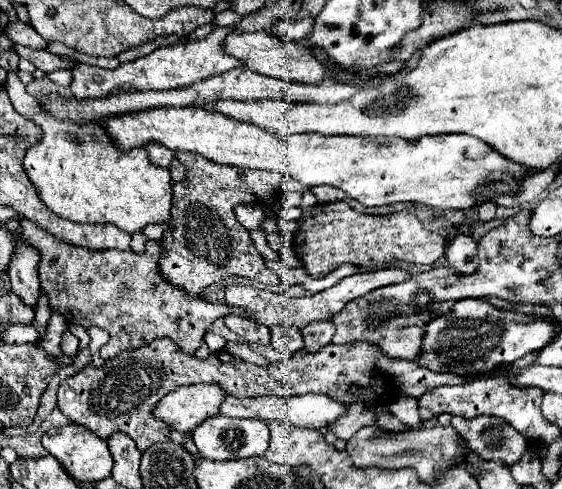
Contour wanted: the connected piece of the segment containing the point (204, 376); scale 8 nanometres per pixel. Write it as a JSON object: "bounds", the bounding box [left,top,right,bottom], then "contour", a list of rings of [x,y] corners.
{"bounds":[57,338,395,452],"contour":[[[159,338],[137,350],[121,352],[119,356],[105,360],[105,364],[99,368],[87,364],[59,386],[57,404],[65,416],[69,416],[75,424],[89,428],[99,438],[107,440],[113,432],[125,432],[137,442],[137,448],[145,452],[155,442],[169,441],[171,429],[168,424],[153,418],[153,408],[175,388],[187,384],[219,384],[227,396],[235,398],[271,394],[289,398],[297,394],[319,392],[333,400],[351,404],[353,398],[347,394],[347,388],[357,384],[365,386],[375,400],[381,400],[385,394],[391,398],[395,394],[395,386],[375,370],[375,358],[379,356],[385,356],[385,352],[369,342],[353,342],[343,346],[327,344],[327,348],[321,348],[315,354],[299,350],[287,362],[273,362],[269,368],[259,368],[229,352],[211,352],[205,360],[201,360],[197,356],[179,352],[179,346],[175,346],[173,340]]]}

